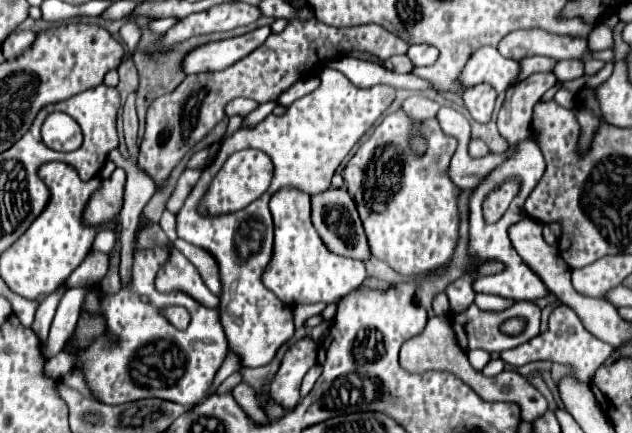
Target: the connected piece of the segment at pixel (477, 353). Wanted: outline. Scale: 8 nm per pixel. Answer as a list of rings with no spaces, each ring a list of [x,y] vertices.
[[[471,350],[471,354],[467,354],[469,356],[469,362],[471,362],[471,366],[475,368],[475,370],[483,370],[485,366],[487,366],[487,362],[491,360],[491,356],[489,356],[489,352],[485,352],[485,350]]]

